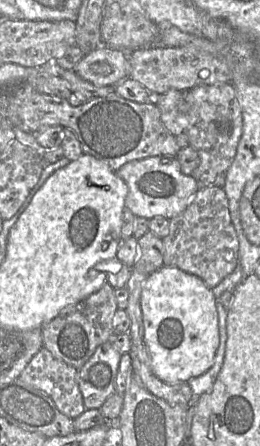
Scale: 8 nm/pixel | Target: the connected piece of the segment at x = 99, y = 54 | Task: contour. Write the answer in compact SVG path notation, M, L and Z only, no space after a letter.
M103 47L85 54L73 70L94 85L116 86L129 78L130 65L127 52Z

